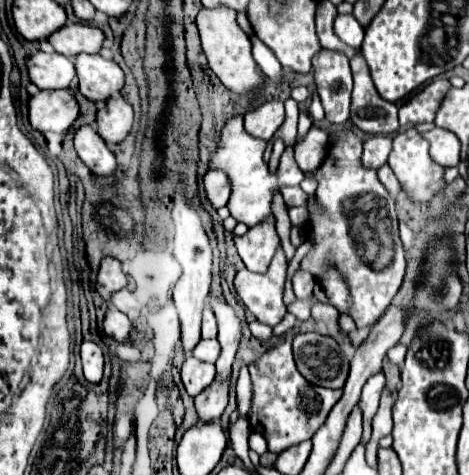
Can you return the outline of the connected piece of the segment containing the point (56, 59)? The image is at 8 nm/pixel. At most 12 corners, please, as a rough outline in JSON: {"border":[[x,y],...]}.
{"border":[[60,53],[26,59],[40,89],[70,89],[74,61]]}

